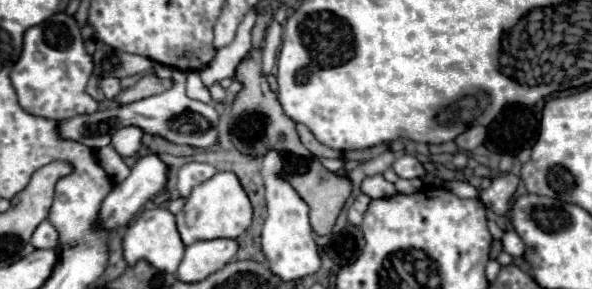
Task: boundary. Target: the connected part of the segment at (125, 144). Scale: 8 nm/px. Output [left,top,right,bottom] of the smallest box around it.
[111,126,143,158]

